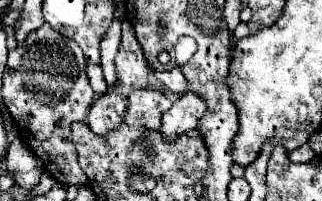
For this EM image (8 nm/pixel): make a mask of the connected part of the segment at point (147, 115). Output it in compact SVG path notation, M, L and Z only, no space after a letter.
M140 89L134 91L128 99L128 115L124 119L130 127L150 127L160 129L162 115L172 107L172 101L162 91Z

